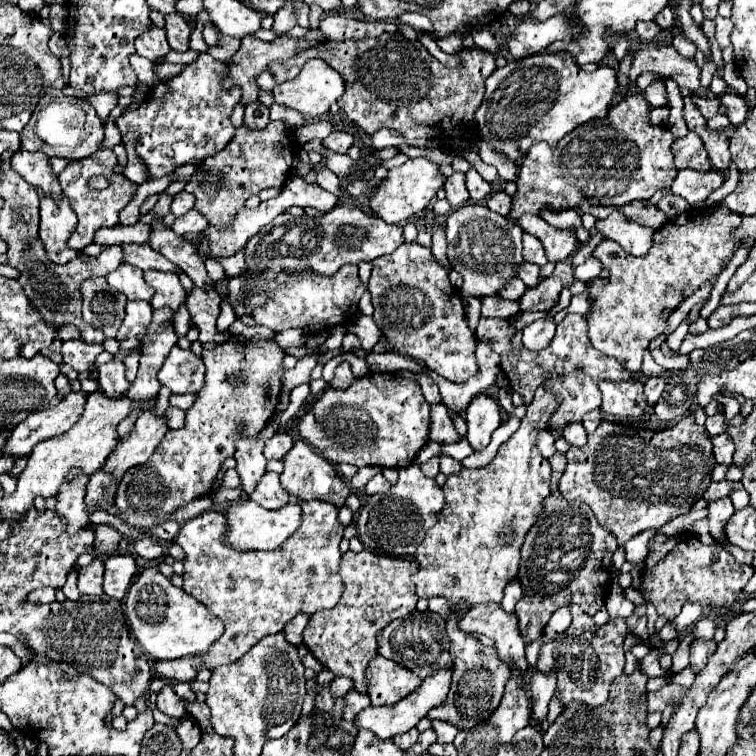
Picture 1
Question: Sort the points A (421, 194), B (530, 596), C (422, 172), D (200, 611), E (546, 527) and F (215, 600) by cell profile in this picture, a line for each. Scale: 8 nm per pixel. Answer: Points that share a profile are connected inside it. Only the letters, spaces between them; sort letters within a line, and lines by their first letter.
A C
B E
D
F

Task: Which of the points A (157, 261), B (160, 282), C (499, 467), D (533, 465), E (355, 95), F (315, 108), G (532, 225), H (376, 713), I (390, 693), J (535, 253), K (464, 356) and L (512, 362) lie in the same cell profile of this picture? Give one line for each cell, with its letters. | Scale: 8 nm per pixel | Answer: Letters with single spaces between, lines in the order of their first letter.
A
B
C D
E
F
G
H
I
J
K
L

